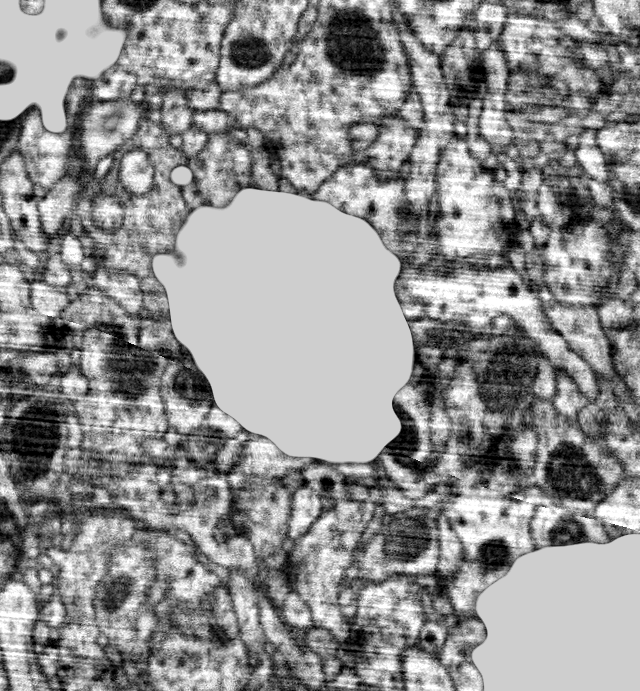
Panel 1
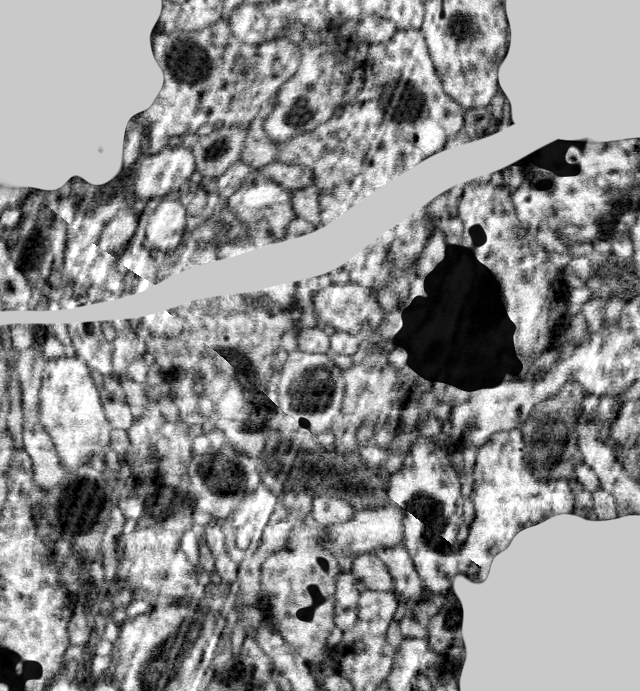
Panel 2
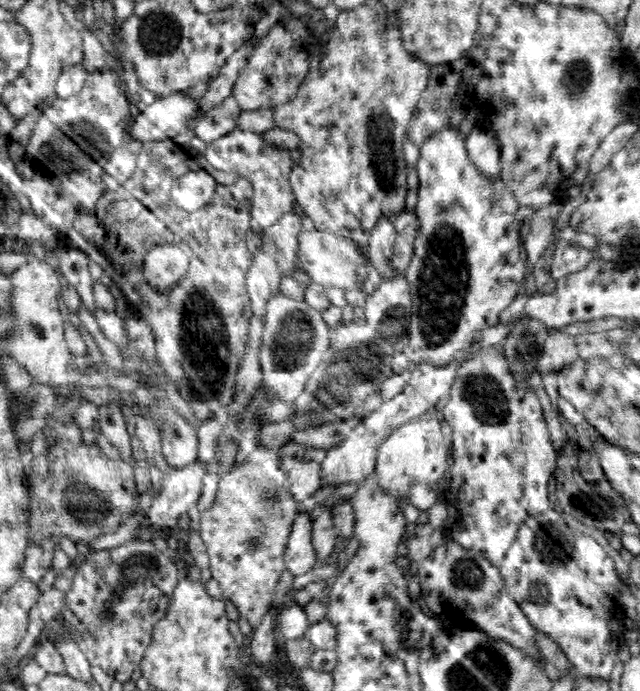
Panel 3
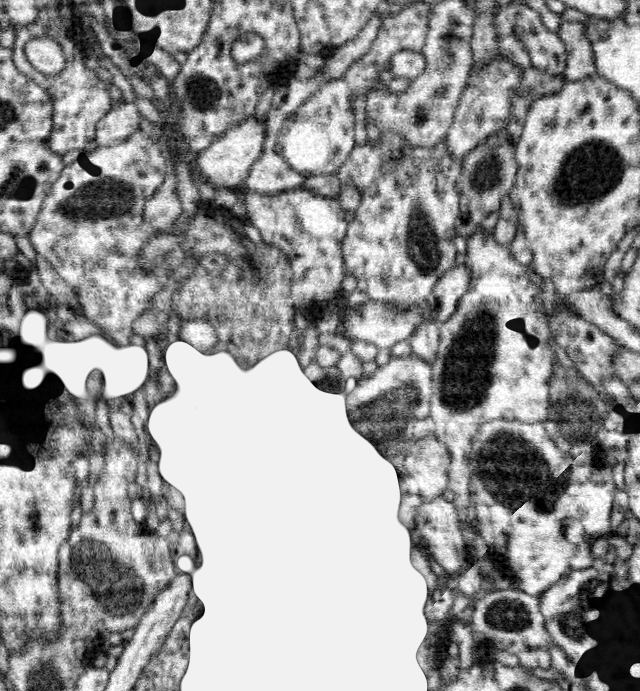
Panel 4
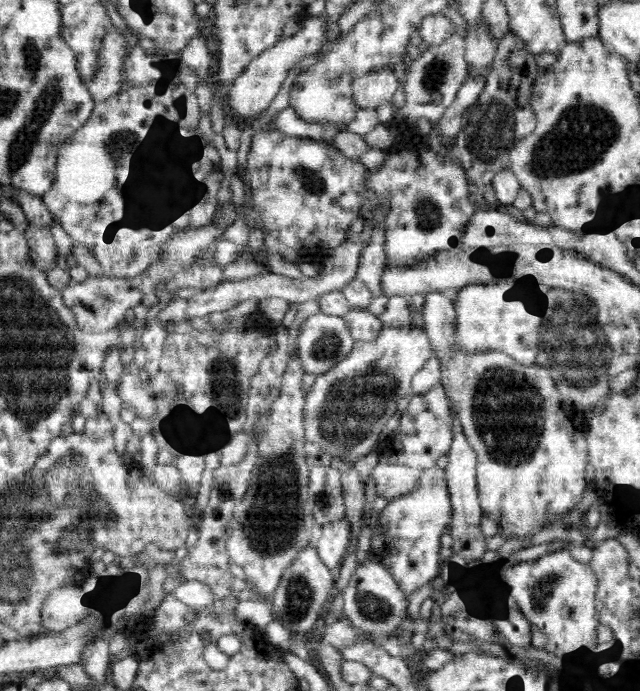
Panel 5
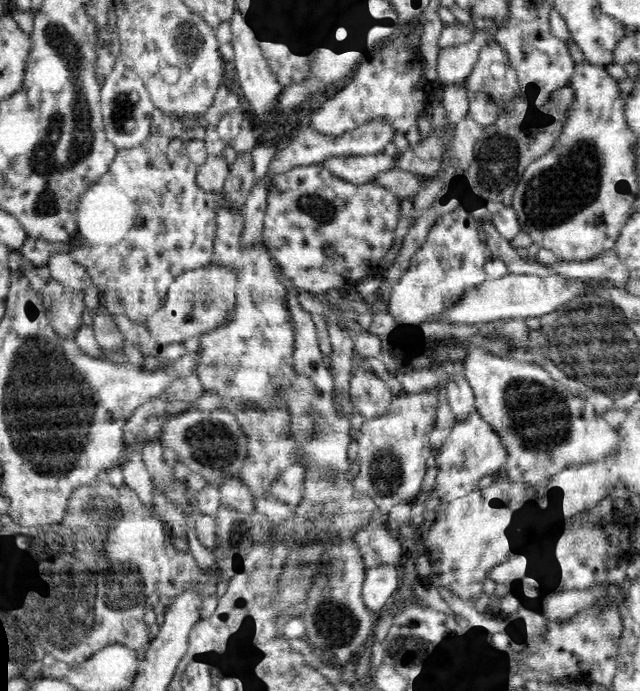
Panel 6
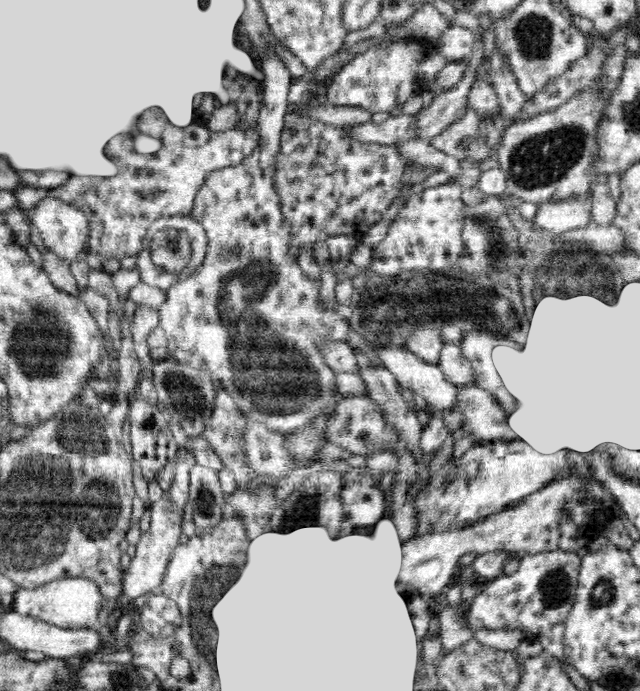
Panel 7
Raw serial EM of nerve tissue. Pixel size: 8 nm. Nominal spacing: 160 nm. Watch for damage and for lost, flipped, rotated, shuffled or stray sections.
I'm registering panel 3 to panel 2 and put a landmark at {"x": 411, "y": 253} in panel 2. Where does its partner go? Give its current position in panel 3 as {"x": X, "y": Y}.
{"x": 364, "y": 211}

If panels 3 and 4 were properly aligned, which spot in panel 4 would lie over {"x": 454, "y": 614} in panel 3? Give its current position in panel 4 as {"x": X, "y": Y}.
{"x": 495, "y": 653}

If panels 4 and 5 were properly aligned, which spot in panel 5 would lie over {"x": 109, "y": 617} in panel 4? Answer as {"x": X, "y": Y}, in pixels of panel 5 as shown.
{"x": 89, "y": 542}

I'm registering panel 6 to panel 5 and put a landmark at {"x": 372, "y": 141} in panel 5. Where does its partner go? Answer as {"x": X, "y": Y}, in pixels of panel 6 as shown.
{"x": 384, "y": 181}

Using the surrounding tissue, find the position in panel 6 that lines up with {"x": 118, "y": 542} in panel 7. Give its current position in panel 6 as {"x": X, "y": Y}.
{"x": 152, "y": 604}

